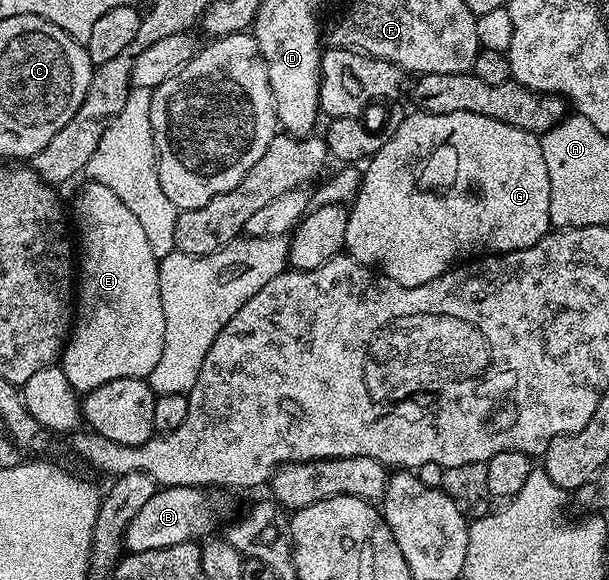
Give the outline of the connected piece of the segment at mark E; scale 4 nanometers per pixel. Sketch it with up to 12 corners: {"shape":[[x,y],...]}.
{"shape":[[89,181],[75,320],[59,358],[84,395],[163,355],[159,259]]}

